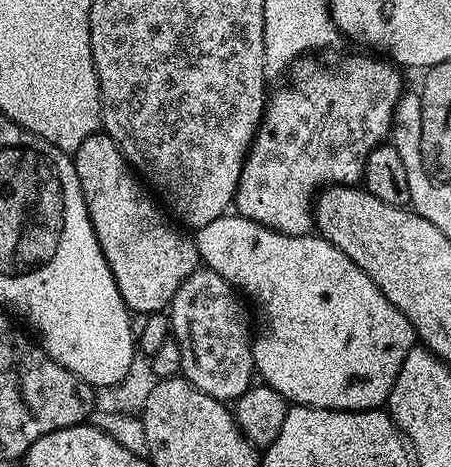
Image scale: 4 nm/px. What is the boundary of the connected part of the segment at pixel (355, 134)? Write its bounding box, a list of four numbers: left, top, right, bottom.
[254,56,404,186]

